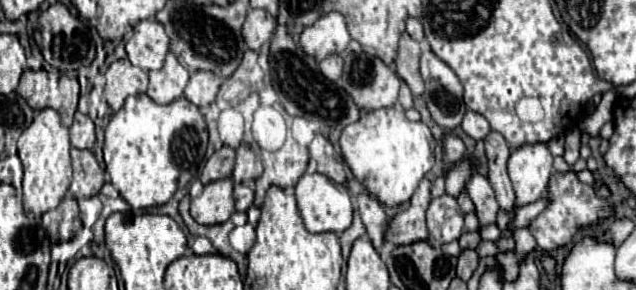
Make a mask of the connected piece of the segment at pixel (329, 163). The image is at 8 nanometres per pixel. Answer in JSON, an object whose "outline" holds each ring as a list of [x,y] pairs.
{"outline":[[[316,134],[316,138],[310,142],[310,156],[318,162],[318,172],[334,180],[336,184],[342,184],[348,188],[346,172],[344,172],[344,160],[342,156],[334,150],[330,140],[326,140],[322,134]]]}

